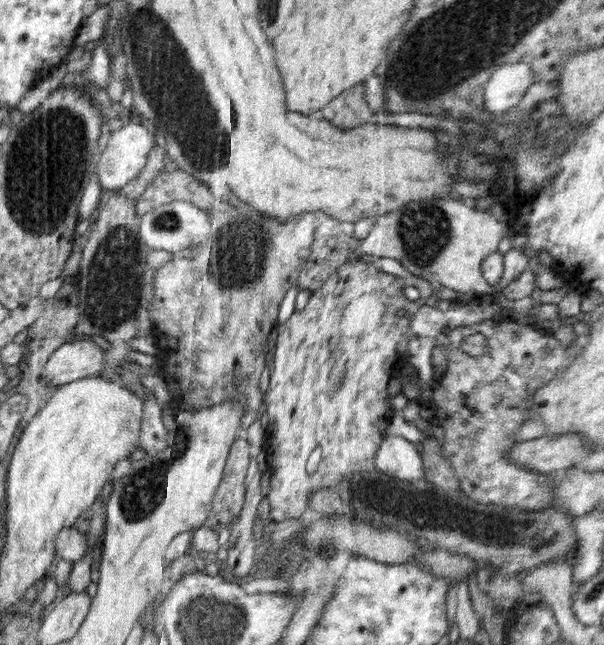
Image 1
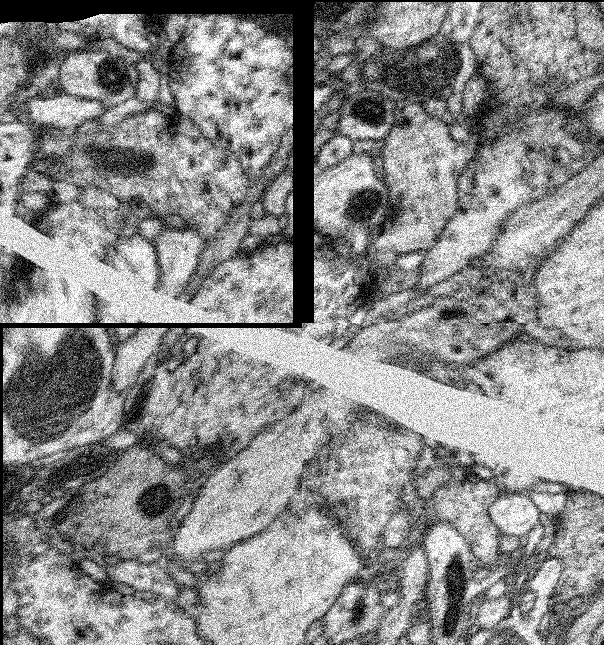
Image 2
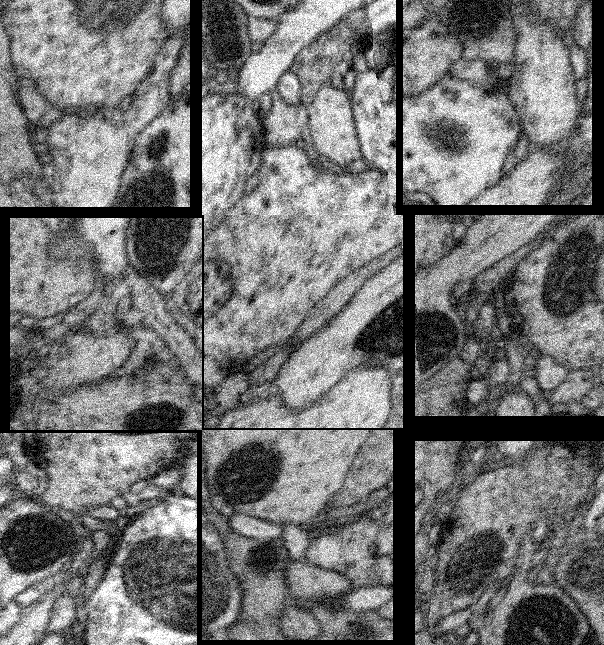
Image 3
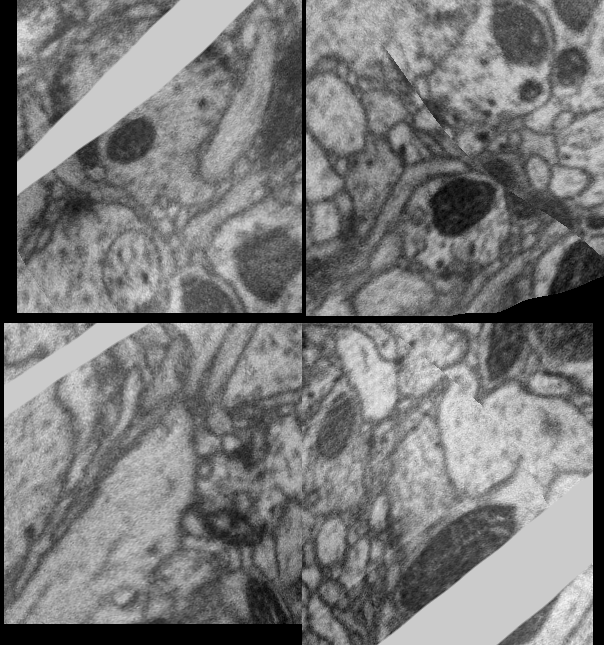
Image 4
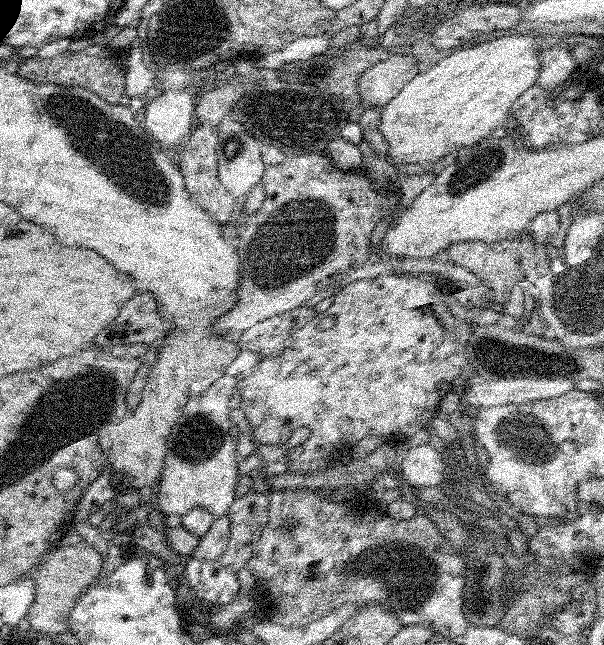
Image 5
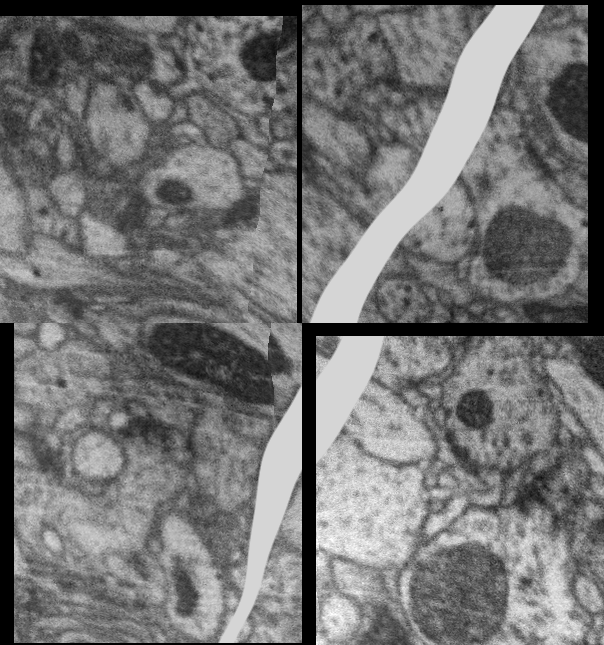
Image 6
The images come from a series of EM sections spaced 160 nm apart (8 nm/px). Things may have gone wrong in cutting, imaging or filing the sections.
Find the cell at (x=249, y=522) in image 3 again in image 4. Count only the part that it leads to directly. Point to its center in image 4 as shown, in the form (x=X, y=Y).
(x=546, y=385)

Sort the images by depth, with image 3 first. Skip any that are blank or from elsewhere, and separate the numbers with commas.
3, 4, 6, 2, 5, 1

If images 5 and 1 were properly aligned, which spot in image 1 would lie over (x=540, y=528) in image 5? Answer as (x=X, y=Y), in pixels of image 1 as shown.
(x=460, y=592)

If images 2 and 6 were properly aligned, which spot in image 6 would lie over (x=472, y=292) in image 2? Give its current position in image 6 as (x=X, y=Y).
(x=98, y=302)

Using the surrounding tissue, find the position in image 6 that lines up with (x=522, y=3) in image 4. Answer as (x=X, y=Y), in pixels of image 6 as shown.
(x=464, y=263)

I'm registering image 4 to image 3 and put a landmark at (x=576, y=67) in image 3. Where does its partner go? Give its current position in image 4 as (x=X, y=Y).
(x=163, y=618)

